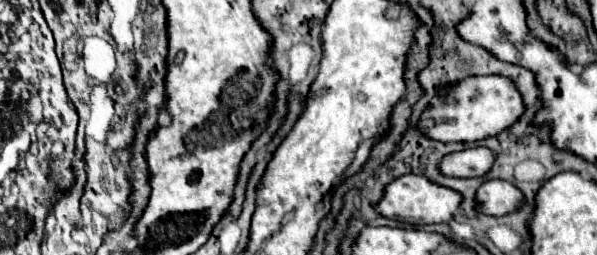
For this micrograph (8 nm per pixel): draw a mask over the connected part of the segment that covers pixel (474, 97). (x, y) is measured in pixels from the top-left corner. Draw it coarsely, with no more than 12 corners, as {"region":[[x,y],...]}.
{"region":[[506,76],[460,80],[426,110],[422,132],[476,142],[508,130],[526,106]]}

